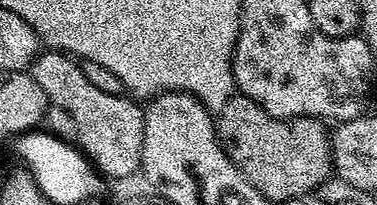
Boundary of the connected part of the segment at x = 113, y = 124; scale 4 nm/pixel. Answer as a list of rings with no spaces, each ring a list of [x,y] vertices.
[[[47,49],[39,53],[28,73],[36,80],[36,84],[40,84],[40,88],[53,105],[64,108],[64,112],[69,112],[74,117],[78,133],[77,145],[99,174],[111,180],[139,173],[142,165],[144,110],[137,101],[122,94],[109,95],[108,92],[102,92],[88,82],[81,65],[60,50]]]

